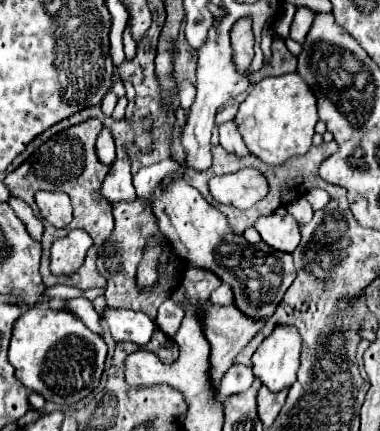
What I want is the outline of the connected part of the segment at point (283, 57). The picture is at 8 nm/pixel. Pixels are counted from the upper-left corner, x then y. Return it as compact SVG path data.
M274 40L272 42L272 62L268 66L262 66L260 72L250 74L250 82L255 84L266 76L282 76L282 74L290 74L294 70L296 70L296 56L292 56L286 50L284 40Z

